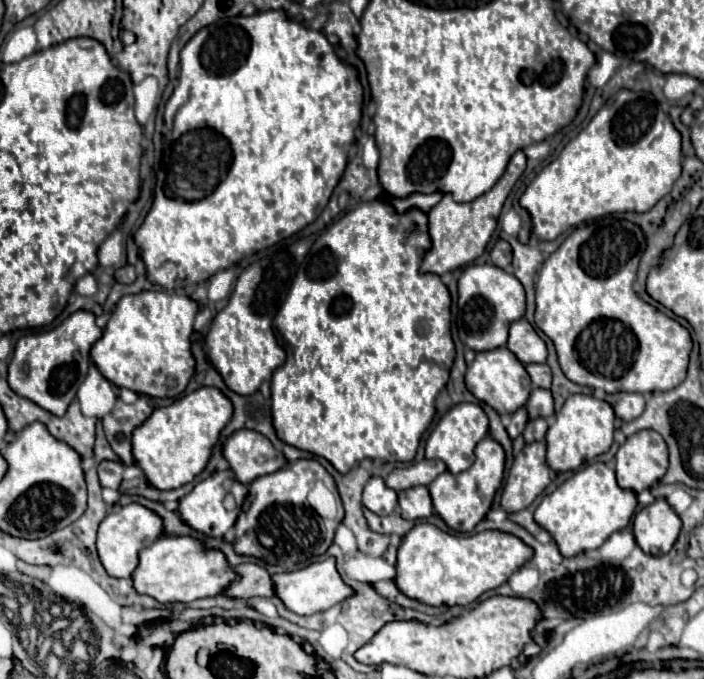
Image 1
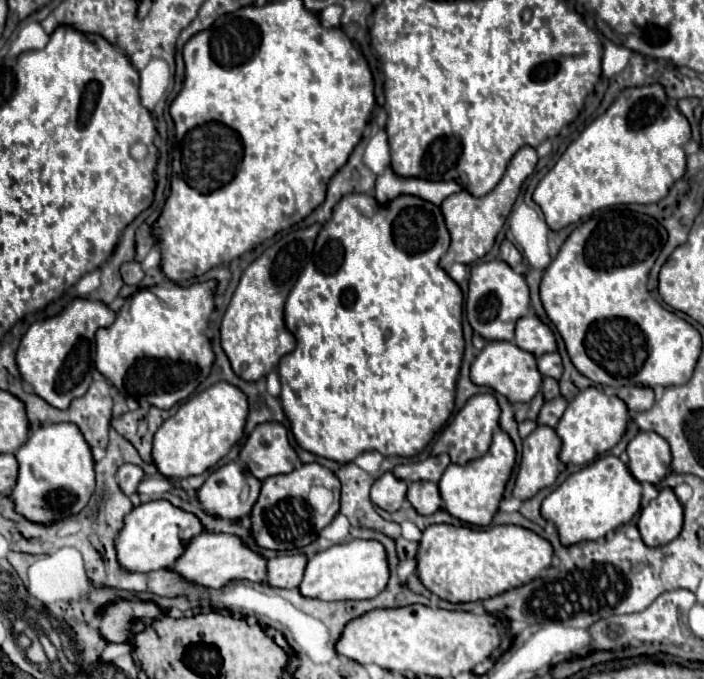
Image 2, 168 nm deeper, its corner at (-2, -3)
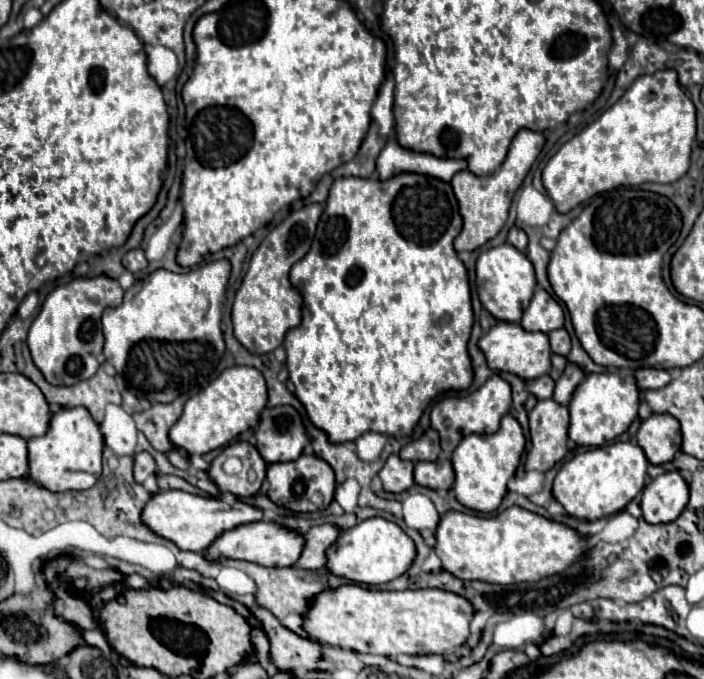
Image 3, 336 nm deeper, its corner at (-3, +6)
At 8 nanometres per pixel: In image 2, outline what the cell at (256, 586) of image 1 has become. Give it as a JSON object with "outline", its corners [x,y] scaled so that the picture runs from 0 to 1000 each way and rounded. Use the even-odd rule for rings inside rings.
{"outline":[[[405,817],[379,826],[379,850],[374,859],[396,867],[419,867],[428,859],[433,826],[433,817]]]}

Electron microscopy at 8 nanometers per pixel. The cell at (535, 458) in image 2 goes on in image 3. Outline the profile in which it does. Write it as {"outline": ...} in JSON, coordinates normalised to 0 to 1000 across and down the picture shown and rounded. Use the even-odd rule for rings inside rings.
{"outline":[[[764,589],[753,607],[756,660],[747,692],[781,692],[807,666],[807,598],[790,589]]]}

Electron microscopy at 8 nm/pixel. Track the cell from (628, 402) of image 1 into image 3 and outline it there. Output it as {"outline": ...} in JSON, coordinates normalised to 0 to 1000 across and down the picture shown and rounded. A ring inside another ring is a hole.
{"outline":[[[909,542],[901,548],[903,554],[903,563],[912,574],[918,571],[943,571],[955,554],[949,545],[938,545],[938,542]]]}

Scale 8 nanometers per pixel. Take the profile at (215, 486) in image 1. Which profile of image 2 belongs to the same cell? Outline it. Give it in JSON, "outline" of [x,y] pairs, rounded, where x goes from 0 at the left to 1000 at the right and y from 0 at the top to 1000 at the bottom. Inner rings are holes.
{"outline":[[[331,679],[297,700],[297,705],[280,723],[280,735],[288,753],[297,756],[300,761],[342,767],[345,758],[357,756],[357,747],[365,738],[368,720],[371,720],[371,708],[354,700],[345,682]],[[345,714],[354,714],[354,735],[348,738],[348,747],[339,738]]]}

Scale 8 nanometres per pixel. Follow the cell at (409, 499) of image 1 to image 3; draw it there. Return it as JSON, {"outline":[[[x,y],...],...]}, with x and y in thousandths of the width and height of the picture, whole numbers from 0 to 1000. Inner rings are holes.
{"outline":[[[619,675],[614,680],[594,680],[588,686],[588,707],[597,716],[614,722],[639,722],[645,713],[645,692],[636,675]]]}

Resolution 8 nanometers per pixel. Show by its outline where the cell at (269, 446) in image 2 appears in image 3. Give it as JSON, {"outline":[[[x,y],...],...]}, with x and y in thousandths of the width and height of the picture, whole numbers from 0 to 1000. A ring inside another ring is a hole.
{"outline":[[[415,598],[378,601],[364,630],[364,660],[384,680],[415,680],[440,651],[429,613]]]}

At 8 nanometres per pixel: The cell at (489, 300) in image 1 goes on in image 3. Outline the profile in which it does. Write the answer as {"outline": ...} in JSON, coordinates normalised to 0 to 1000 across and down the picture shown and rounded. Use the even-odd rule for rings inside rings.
{"outline":[[[722,356],[693,365],[676,383],[676,421],[679,421],[679,436],[688,454],[702,468],[719,471],[719,474],[739,474],[741,459],[753,448],[753,439],[761,427],[759,392],[744,371],[739,371]]]}

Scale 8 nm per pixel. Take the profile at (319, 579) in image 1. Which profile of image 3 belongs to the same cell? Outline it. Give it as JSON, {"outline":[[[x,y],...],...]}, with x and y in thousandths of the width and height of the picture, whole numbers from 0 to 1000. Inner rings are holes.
{"outline":[[[523,763],[514,772],[494,778],[483,786],[480,798],[466,810],[466,839],[489,848],[506,860],[537,863],[571,848],[591,822],[591,804],[585,792],[563,772],[548,763]]]}

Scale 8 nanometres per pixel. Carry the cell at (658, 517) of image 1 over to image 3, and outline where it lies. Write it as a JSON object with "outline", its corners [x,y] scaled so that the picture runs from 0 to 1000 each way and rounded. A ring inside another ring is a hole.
{"outline":[[[963,692],[943,695],[926,704],[909,733],[909,748],[915,766],[923,772],[955,769],[974,748],[977,739],[977,713]]]}

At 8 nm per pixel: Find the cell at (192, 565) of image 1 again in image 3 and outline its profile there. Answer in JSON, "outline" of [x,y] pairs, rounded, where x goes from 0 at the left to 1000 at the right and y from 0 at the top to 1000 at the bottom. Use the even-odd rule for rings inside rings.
{"outline":[[[361,769],[361,775],[344,775],[344,781],[327,781],[327,786],[315,786],[298,810],[290,810],[295,825],[315,825],[315,822],[338,822],[352,828],[366,828],[372,834],[418,834],[435,804],[432,786],[398,775],[392,769]]]}

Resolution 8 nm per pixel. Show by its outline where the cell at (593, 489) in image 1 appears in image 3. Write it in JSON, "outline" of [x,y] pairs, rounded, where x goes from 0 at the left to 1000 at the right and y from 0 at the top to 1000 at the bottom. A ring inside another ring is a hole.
{"outline":[[[872,651],[872,654],[864,654],[864,666],[858,660],[844,660],[844,663],[818,669],[813,677],[807,677],[787,704],[784,728],[807,757],[827,766],[849,766],[872,754],[881,754],[895,736],[901,736],[909,728],[909,722],[918,713],[918,692],[920,692],[920,677],[915,672],[915,663],[906,654]]]}

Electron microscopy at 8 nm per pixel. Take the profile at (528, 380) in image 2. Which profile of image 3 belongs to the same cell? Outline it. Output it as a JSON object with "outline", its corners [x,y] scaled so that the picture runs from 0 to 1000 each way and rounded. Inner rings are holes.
{"outline":[[[705,474],[679,504],[688,518],[693,539],[705,548],[730,548],[741,560],[756,560],[781,548],[781,504],[773,489],[750,489],[730,474]]]}

